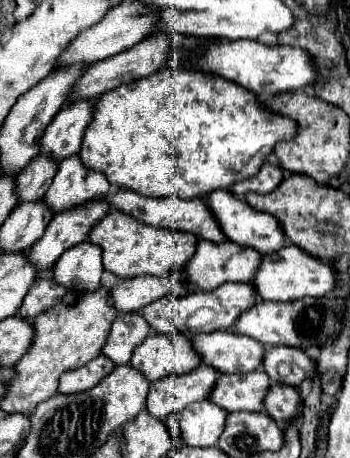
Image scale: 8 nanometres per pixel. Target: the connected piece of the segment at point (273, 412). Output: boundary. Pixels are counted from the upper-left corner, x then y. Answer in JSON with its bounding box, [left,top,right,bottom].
[264,383,302,427]

